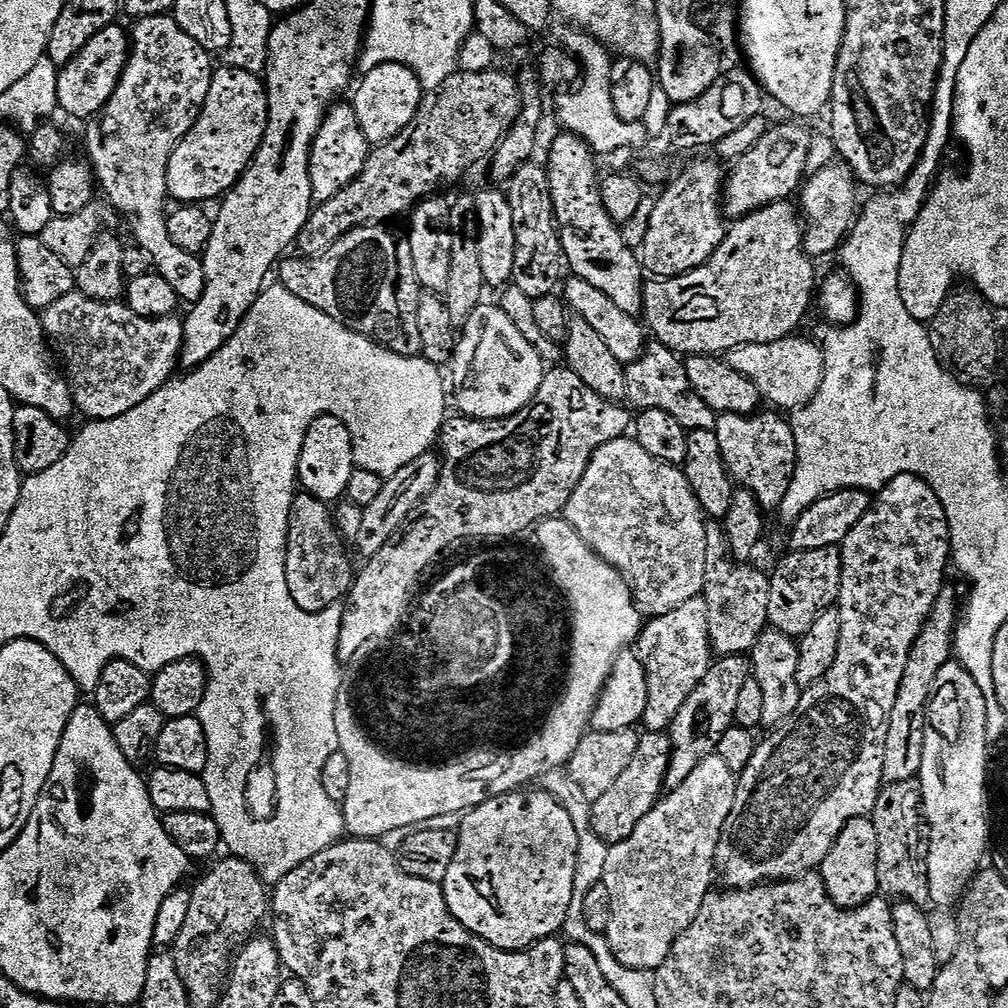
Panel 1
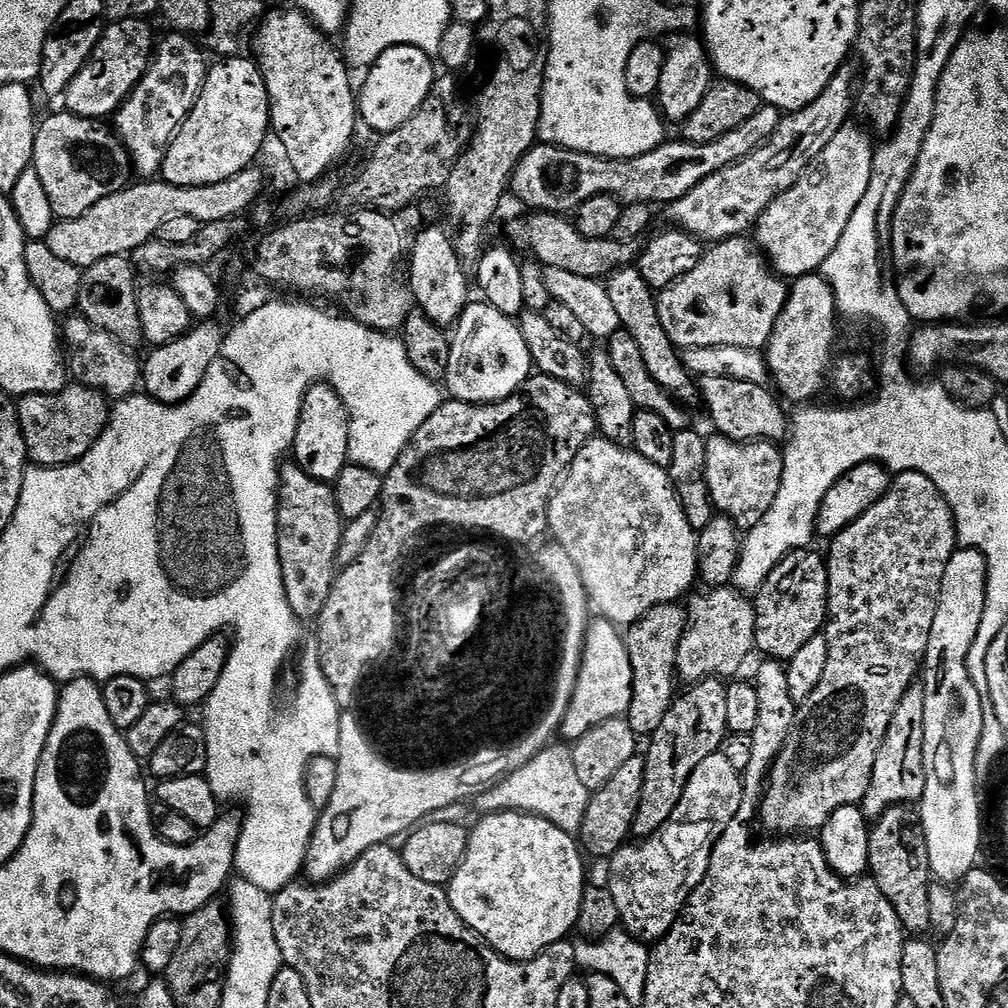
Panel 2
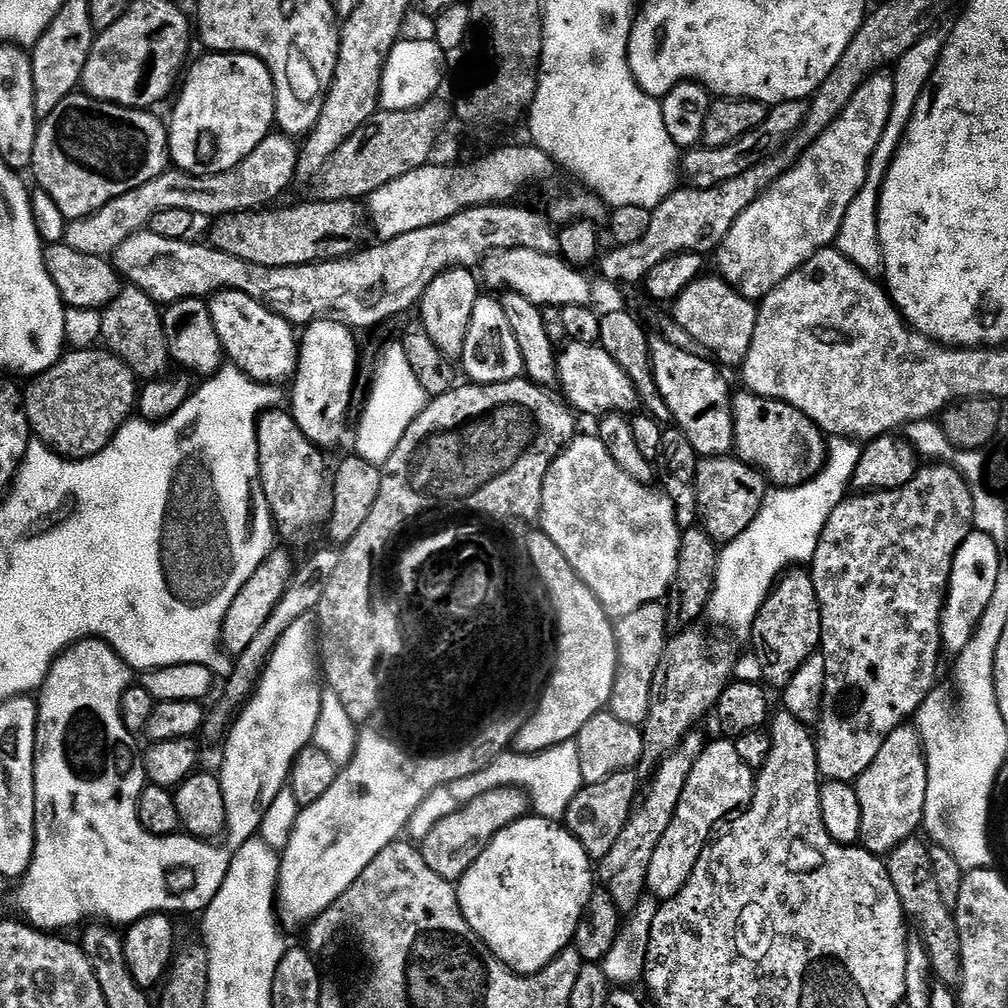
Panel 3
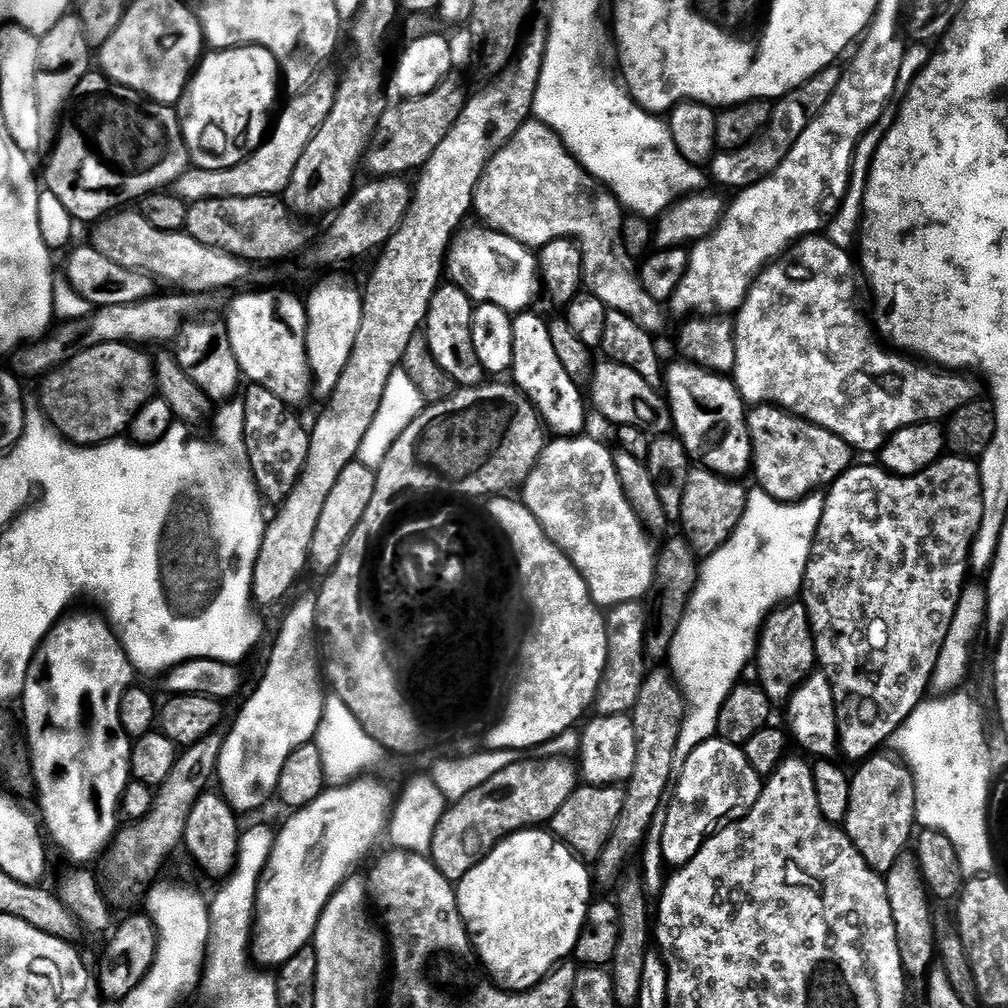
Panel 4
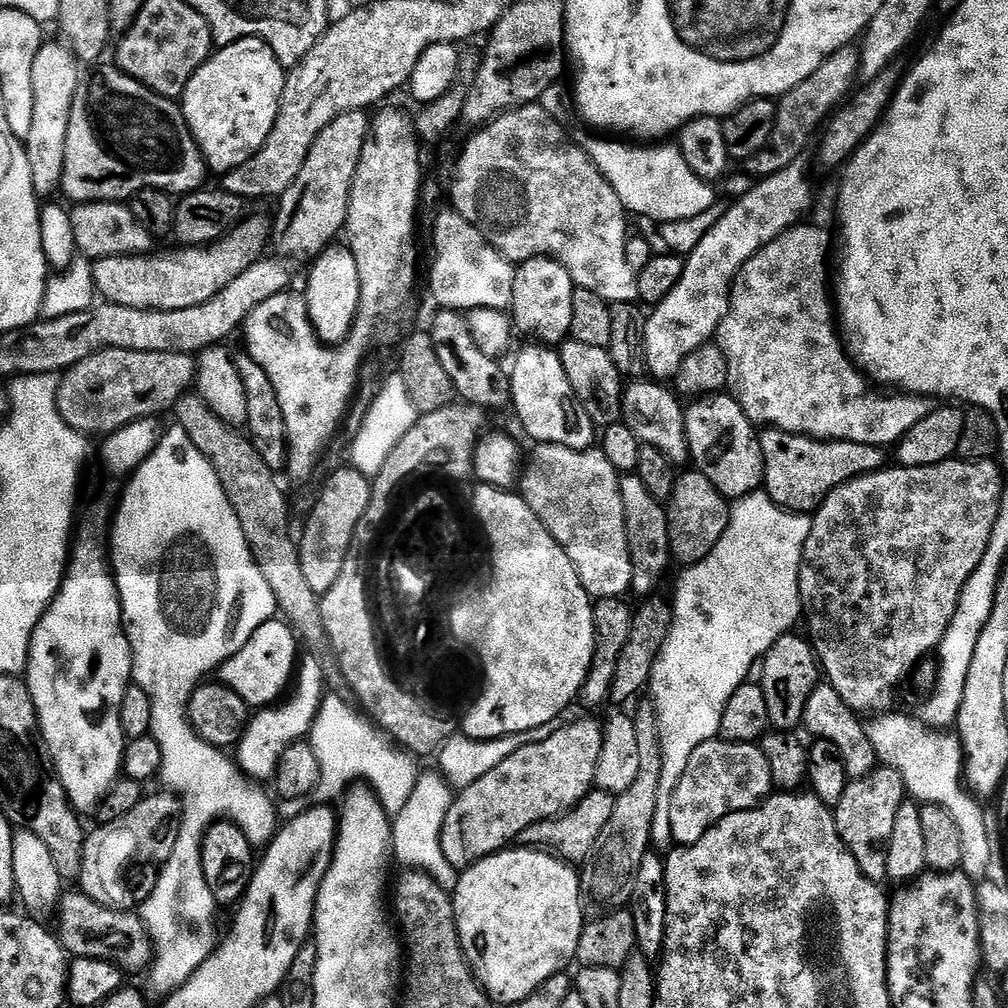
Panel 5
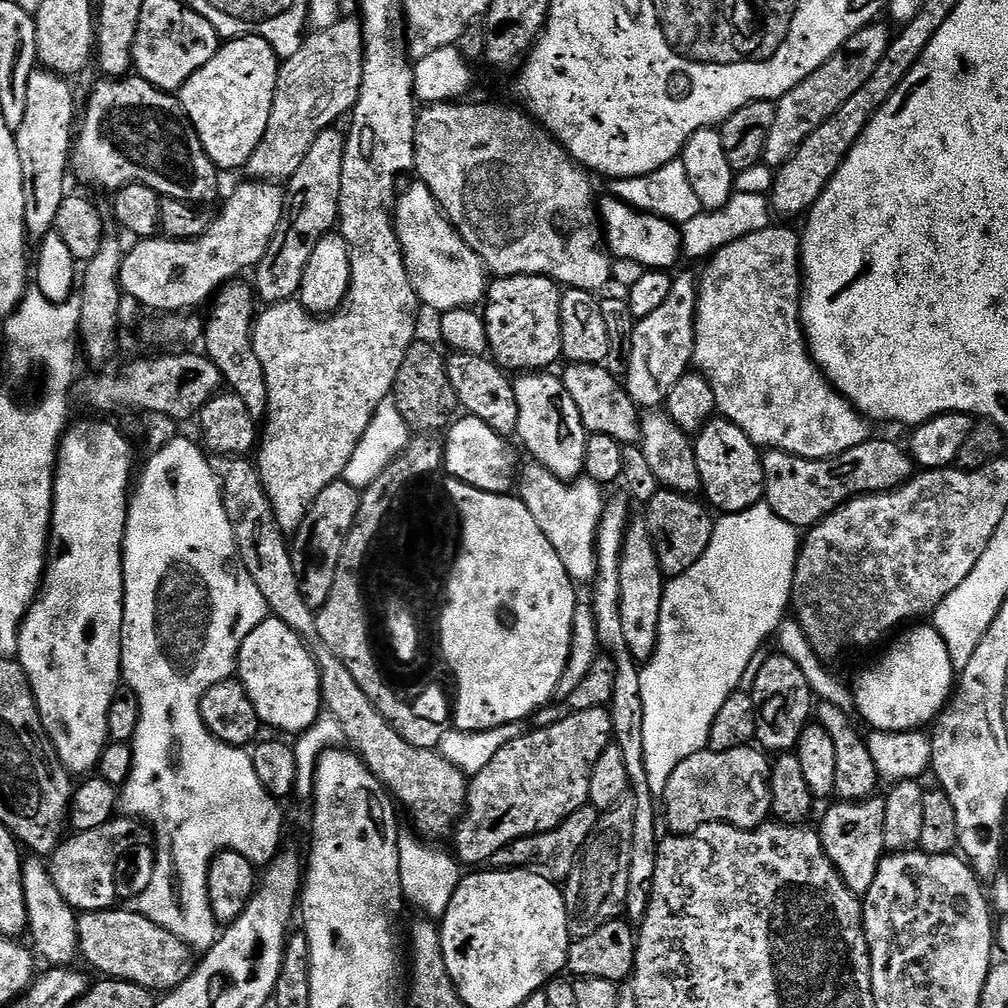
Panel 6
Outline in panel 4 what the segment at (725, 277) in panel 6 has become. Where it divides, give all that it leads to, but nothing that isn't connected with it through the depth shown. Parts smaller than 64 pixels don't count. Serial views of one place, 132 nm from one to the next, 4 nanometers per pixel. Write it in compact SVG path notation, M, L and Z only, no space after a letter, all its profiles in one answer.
M817 234L797 240L787 255L770 264L760 273L757 280L753 282L752 289L748 291L746 302L735 313L736 365L732 367L731 375L734 377L734 383L737 390L740 391L741 398L749 405L774 404L778 408L786 408L788 411L796 413L802 419L809 420L811 424L817 424L834 434L838 434L838 438L842 438L857 453L872 452L872 454L876 454L879 453L880 449L884 447L884 443L898 430L902 430L906 426L914 426L915 424L947 421L948 417L952 413L957 412L962 406L981 399L981 381L960 370L945 370L939 366L929 366L927 363L917 362L899 351L889 350L885 347L878 339L869 317L867 320L860 313L860 304L856 301L856 272L858 276L858 264L854 259L853 253L849 249L834 246L834 242L829 240L827 235Z

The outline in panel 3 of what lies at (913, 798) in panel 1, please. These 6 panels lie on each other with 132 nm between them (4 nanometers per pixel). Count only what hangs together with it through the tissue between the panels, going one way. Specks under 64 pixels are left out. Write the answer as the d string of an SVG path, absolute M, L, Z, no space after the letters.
M920 838L903 840L886 857L888 877L904 908L905 917L913 925L920 927L922 949L929 956L929 966L937 981L949 986L955 985L960 975L960 943L956 930L953 909L947 908L938 894L938 884L934 882L932 854L929 845Z

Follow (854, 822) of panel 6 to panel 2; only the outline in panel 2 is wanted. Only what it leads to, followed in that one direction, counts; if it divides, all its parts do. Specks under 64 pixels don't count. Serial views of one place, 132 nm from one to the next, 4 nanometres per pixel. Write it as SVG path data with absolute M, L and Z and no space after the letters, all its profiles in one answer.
M913 686L898 702L898 710L894 710L894 718L890 718L890 726L886 730L886 738L878 750L878 758L874 762L874 774L870 778L868 793L864 795L862 807L869 821L880 819L884 812L891 808L912 806L924 799L926 786L926 770L924 769L924 739L926 738L926 702L923 687Z

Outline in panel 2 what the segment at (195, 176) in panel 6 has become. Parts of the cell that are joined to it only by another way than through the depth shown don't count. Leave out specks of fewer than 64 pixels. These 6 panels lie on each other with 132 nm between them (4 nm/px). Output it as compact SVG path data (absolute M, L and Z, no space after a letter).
M67 110L39 121L32 167L38 170L42 186L46 186L46 194L57 220L86 214L94 202L102 202L102 198L122 191L134 180L134 163L123 139L103 119L82 118Z

